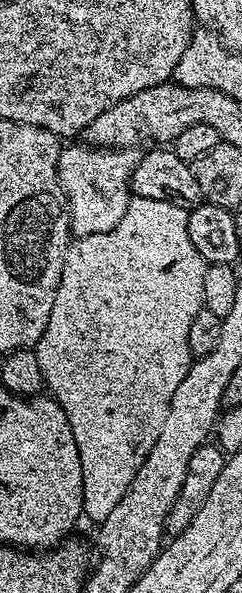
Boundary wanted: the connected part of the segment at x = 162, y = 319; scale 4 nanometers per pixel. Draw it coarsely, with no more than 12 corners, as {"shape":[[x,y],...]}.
{"shape":[[188,211],[68,244],[34,350],[110,517],[194,356]]}

